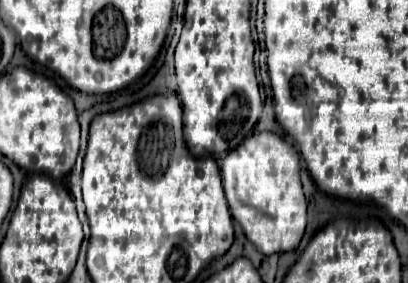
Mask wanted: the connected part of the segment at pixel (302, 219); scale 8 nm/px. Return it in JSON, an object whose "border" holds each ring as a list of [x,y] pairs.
{"border":[[[273,132],[251,134],[225,154],[221,178],[231,214],[257,250],[269,256],[299,246],[307,224],[307,200],[301,184],[299,152],[293,144],[287,144]]]}

